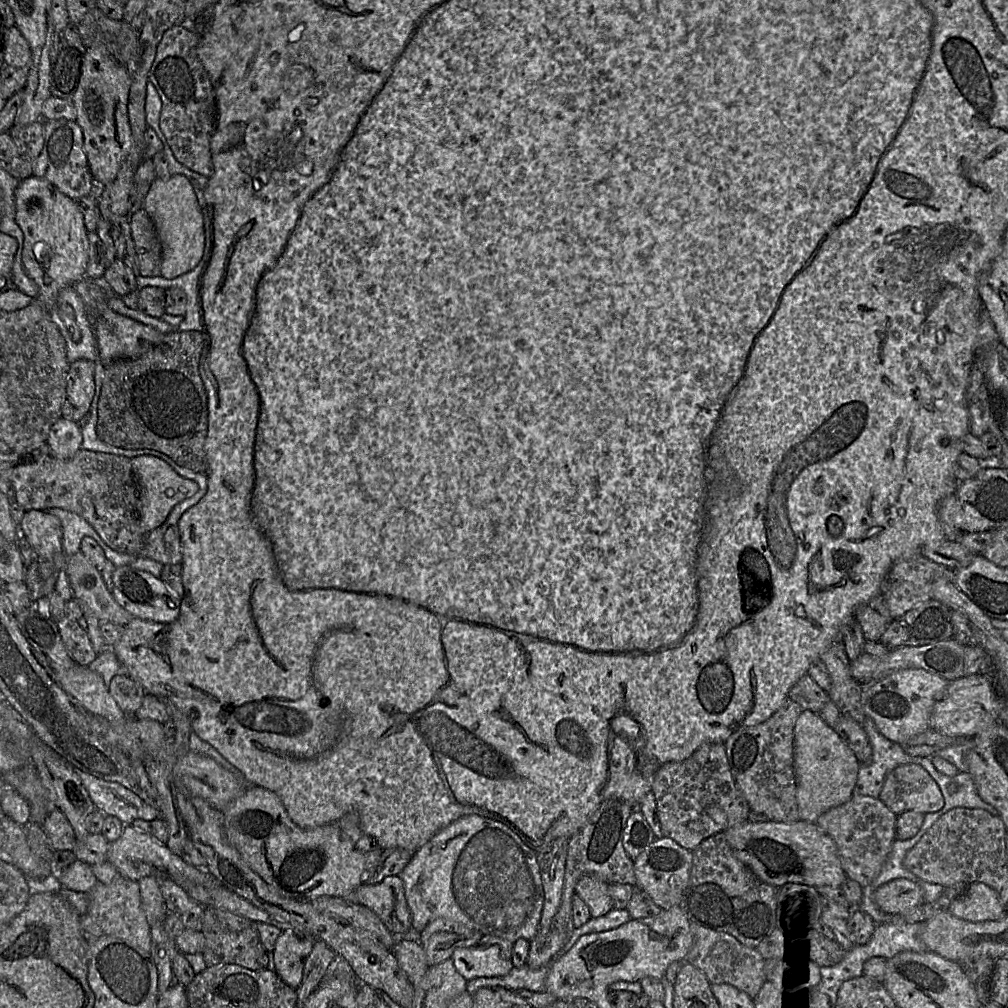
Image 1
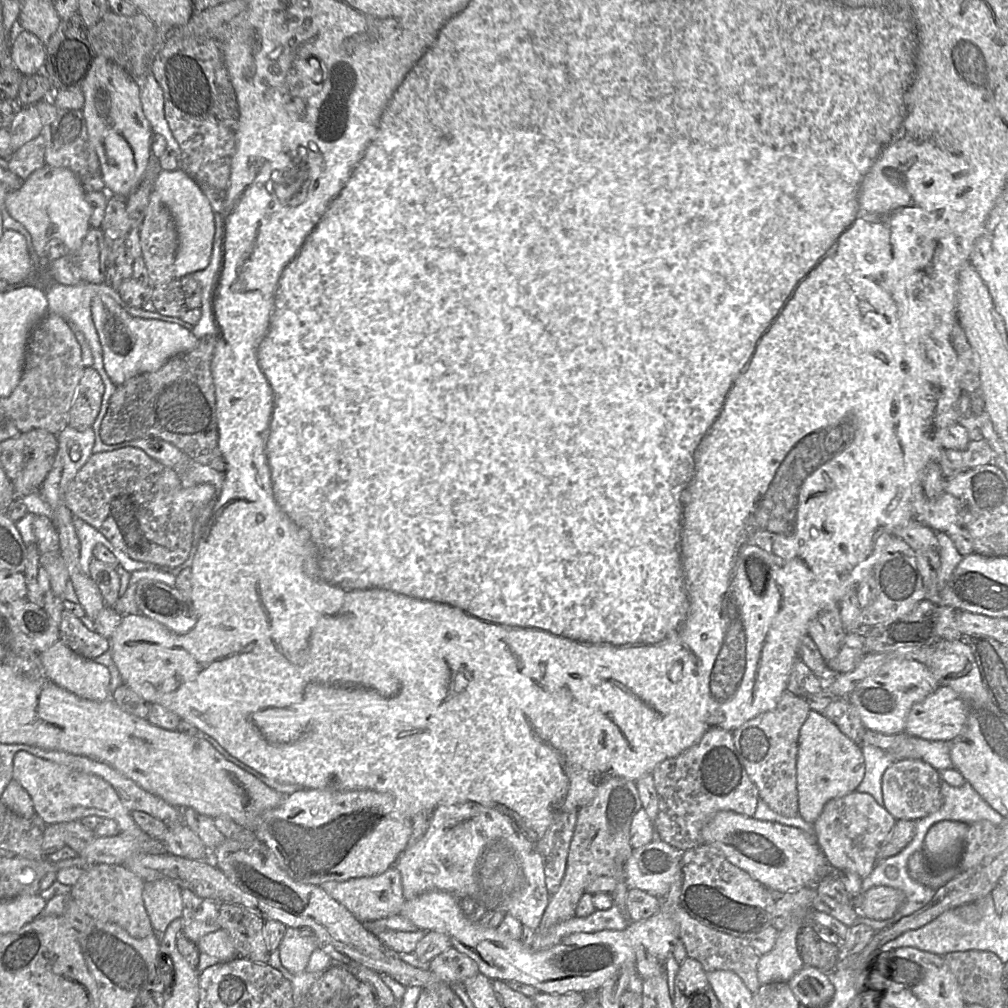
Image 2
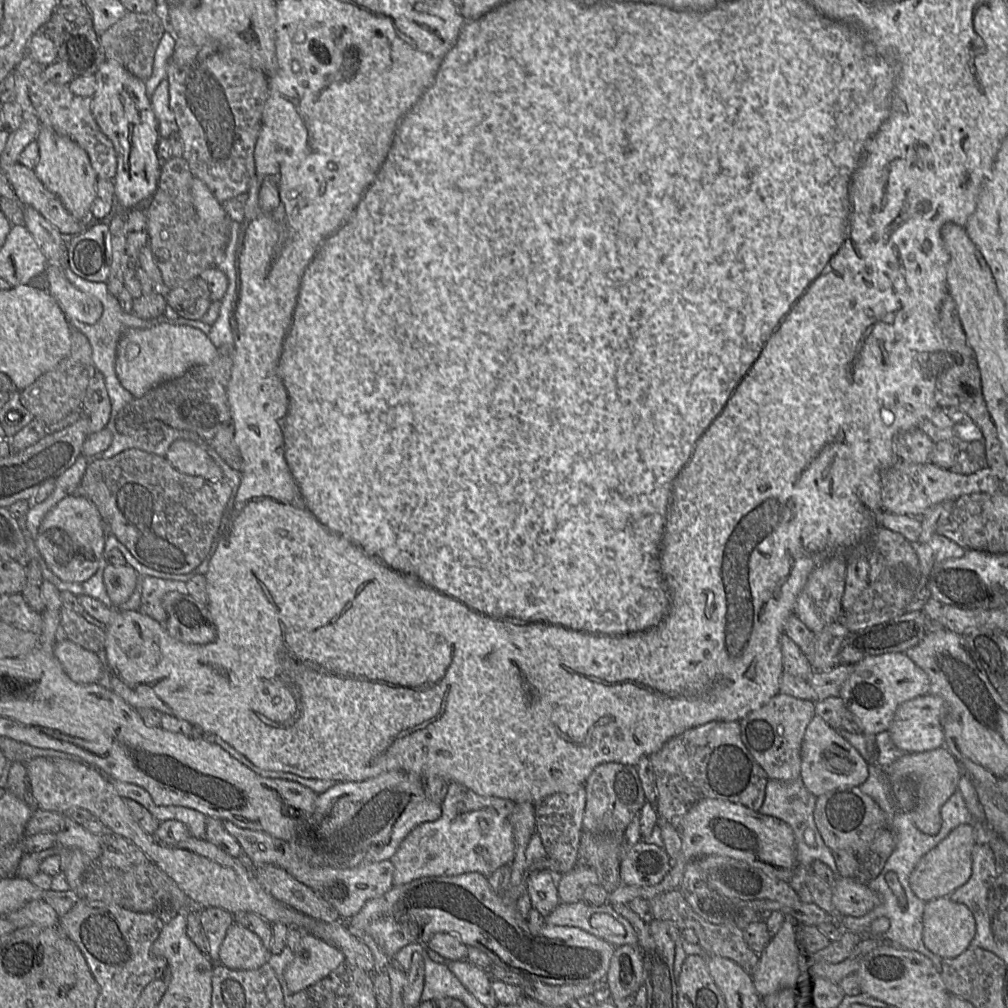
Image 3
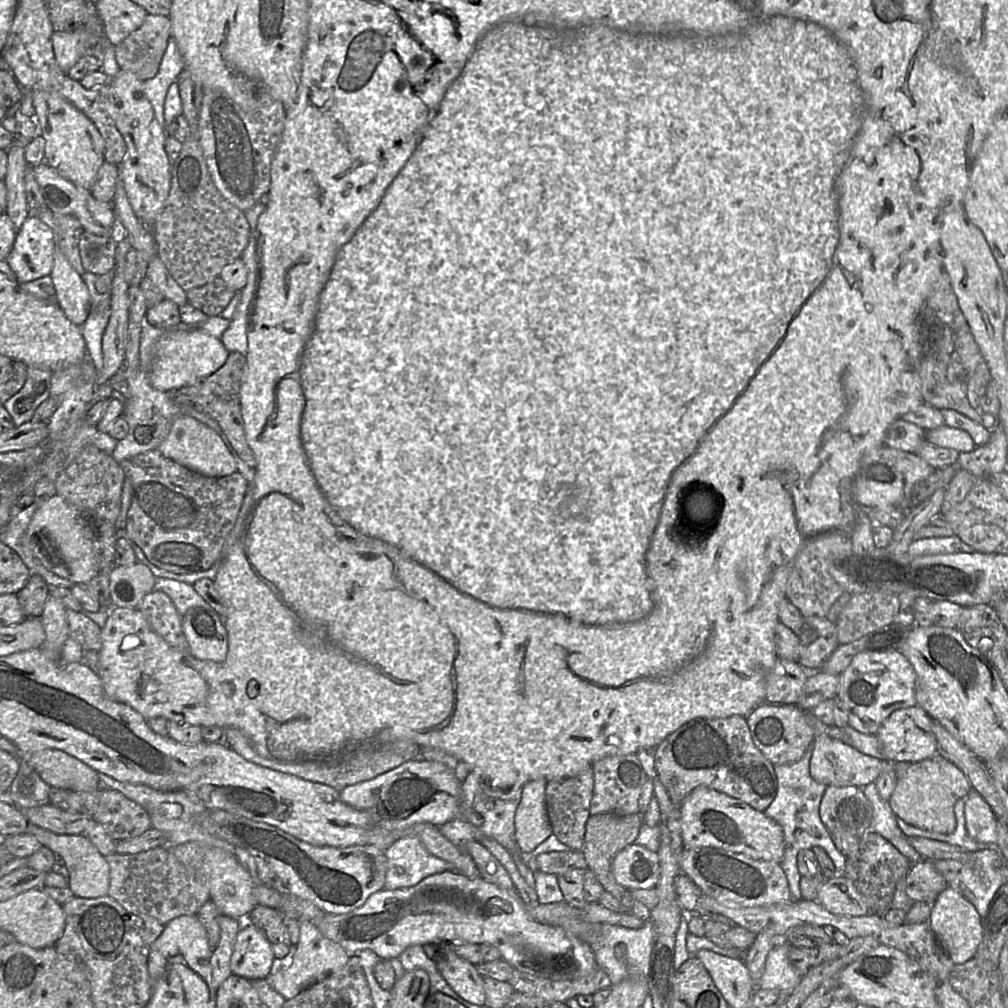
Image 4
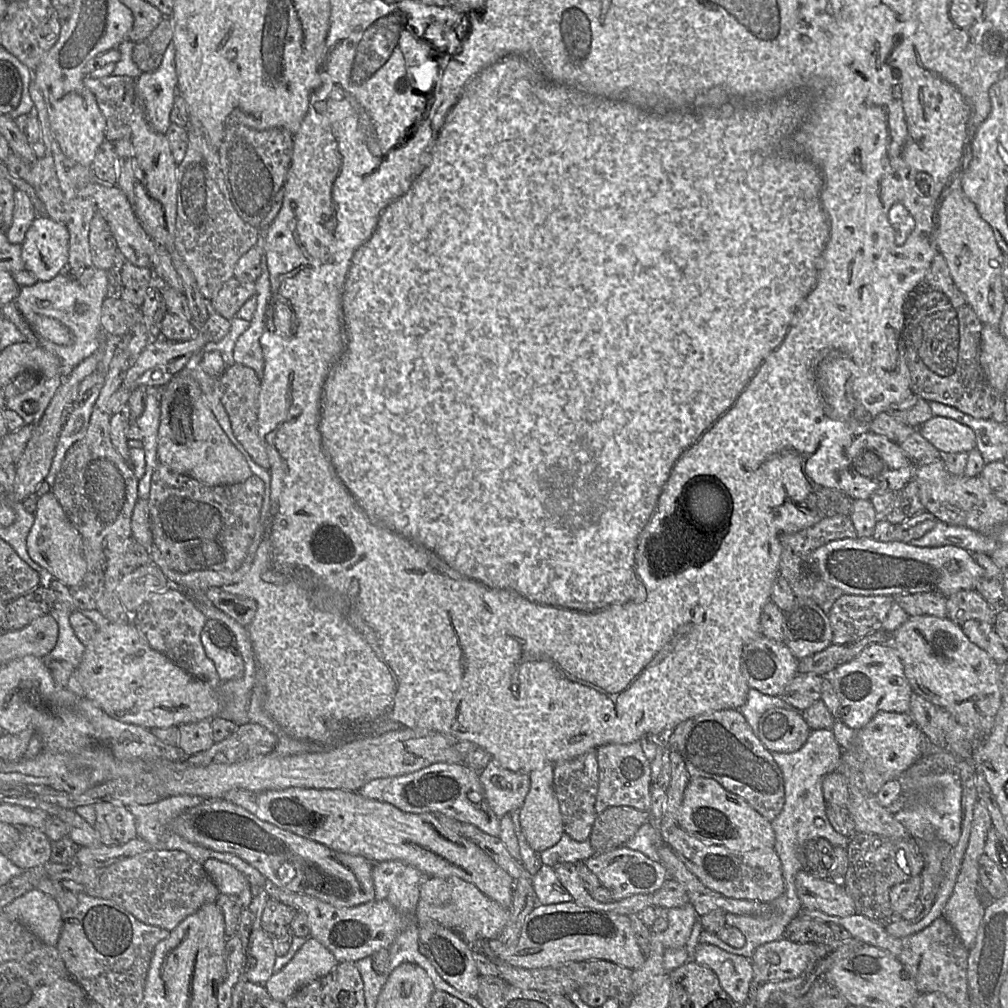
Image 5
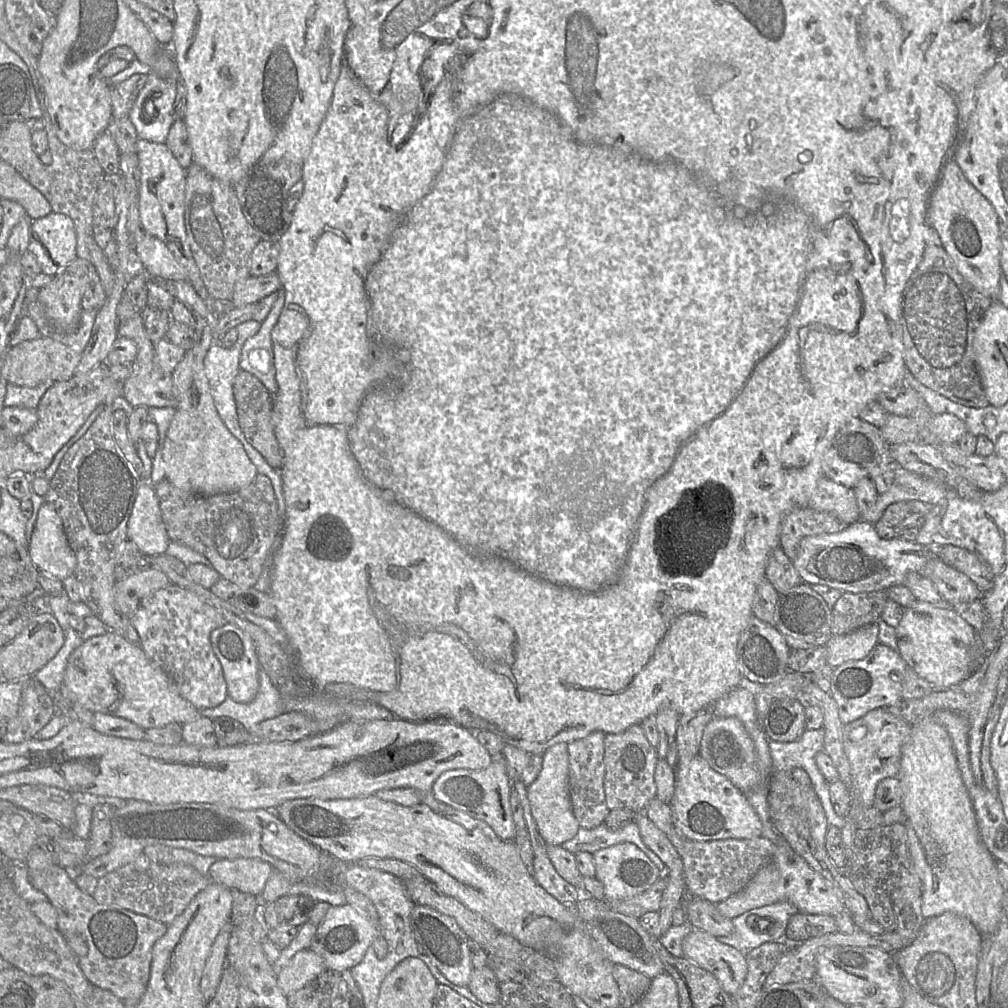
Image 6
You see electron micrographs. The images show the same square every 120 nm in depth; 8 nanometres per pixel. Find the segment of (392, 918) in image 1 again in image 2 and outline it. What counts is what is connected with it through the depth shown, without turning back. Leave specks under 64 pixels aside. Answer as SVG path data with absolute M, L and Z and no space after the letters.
M395 865L378 875L352 878L340 882L330 881L320 887L362 923L399 915L406 901L403 895L401 874Z

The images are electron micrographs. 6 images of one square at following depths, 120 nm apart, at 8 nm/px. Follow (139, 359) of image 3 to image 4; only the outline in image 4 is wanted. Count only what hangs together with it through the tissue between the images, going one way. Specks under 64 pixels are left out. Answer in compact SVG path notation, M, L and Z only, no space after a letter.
M176 327L158 332L149 370L150 384L160 391L175 391L210 376L224 365L229 352L221 340L199 327Z

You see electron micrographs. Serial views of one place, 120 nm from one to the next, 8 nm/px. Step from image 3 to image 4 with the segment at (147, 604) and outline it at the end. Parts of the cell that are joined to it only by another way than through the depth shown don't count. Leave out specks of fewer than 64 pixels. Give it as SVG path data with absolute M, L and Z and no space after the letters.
M157 577L154 590L167 594L181 615L194 607L211 608L190 584Z

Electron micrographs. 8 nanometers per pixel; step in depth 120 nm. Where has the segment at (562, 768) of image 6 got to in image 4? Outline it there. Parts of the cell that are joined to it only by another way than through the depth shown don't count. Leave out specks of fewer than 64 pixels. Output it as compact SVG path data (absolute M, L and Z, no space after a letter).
M536 779L523 786L514 819L517 847L523 853L531 853L553 834L546 809L546 785L546 780Z

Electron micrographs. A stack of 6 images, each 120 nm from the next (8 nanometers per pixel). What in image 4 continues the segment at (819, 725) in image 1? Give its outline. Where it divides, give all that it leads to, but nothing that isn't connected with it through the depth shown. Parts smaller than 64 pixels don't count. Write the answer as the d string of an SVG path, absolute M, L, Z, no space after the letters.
M817 734L813 740L813 753L809 764L809 772L814 780L826 786L856 786L864 787L875 782L886 767L895 769L896 763L883 758L866 755L854 747L825 734Z

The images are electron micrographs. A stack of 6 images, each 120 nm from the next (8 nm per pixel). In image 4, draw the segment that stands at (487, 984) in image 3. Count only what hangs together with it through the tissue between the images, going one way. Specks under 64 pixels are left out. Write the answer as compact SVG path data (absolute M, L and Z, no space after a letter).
M450 942L437 945L434 961L441 975L456 993L473 1004L485 1005L484 977L476 965L454 952Z

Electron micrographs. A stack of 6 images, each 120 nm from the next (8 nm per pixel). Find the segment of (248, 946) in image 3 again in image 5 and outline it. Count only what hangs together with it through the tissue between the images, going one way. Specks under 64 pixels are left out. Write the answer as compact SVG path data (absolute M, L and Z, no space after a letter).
M261 928L251 934L248 956L250 957L250 968L245 969L244 978L252 983L265 986L274 973L277 955L272 937Z

